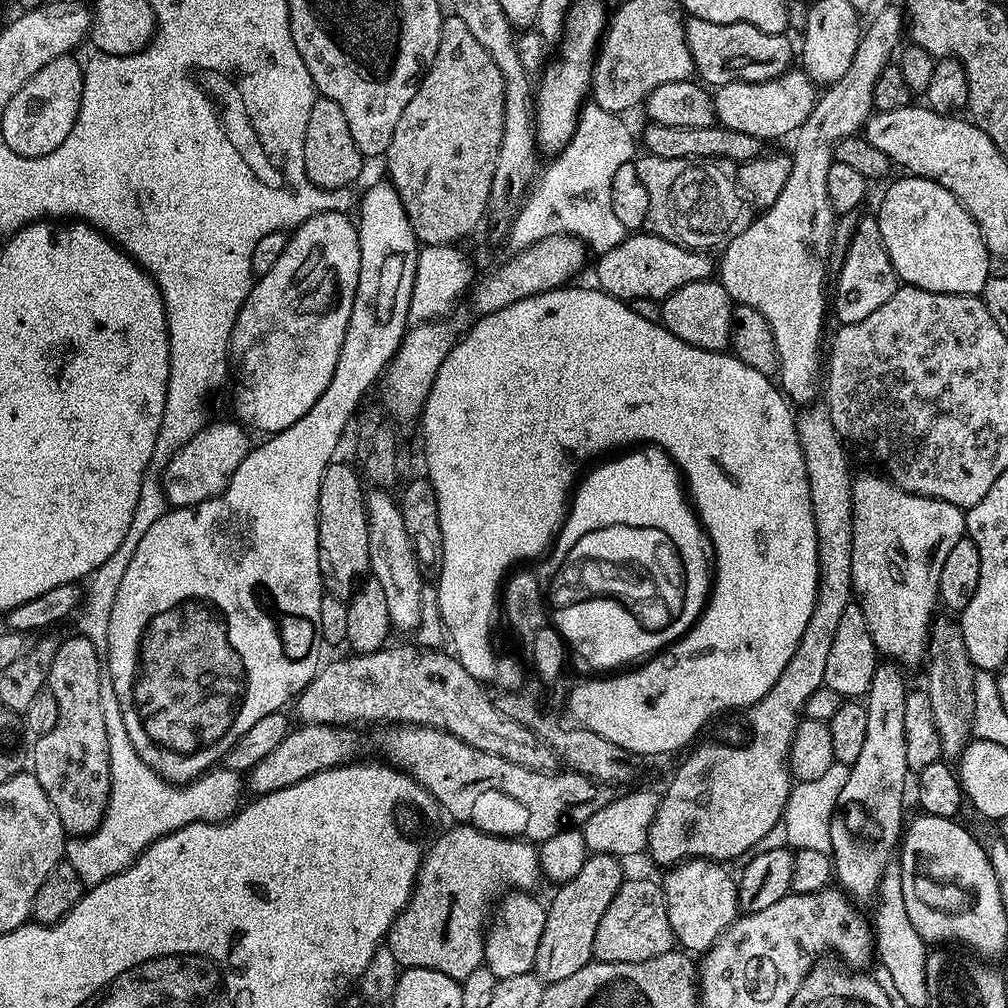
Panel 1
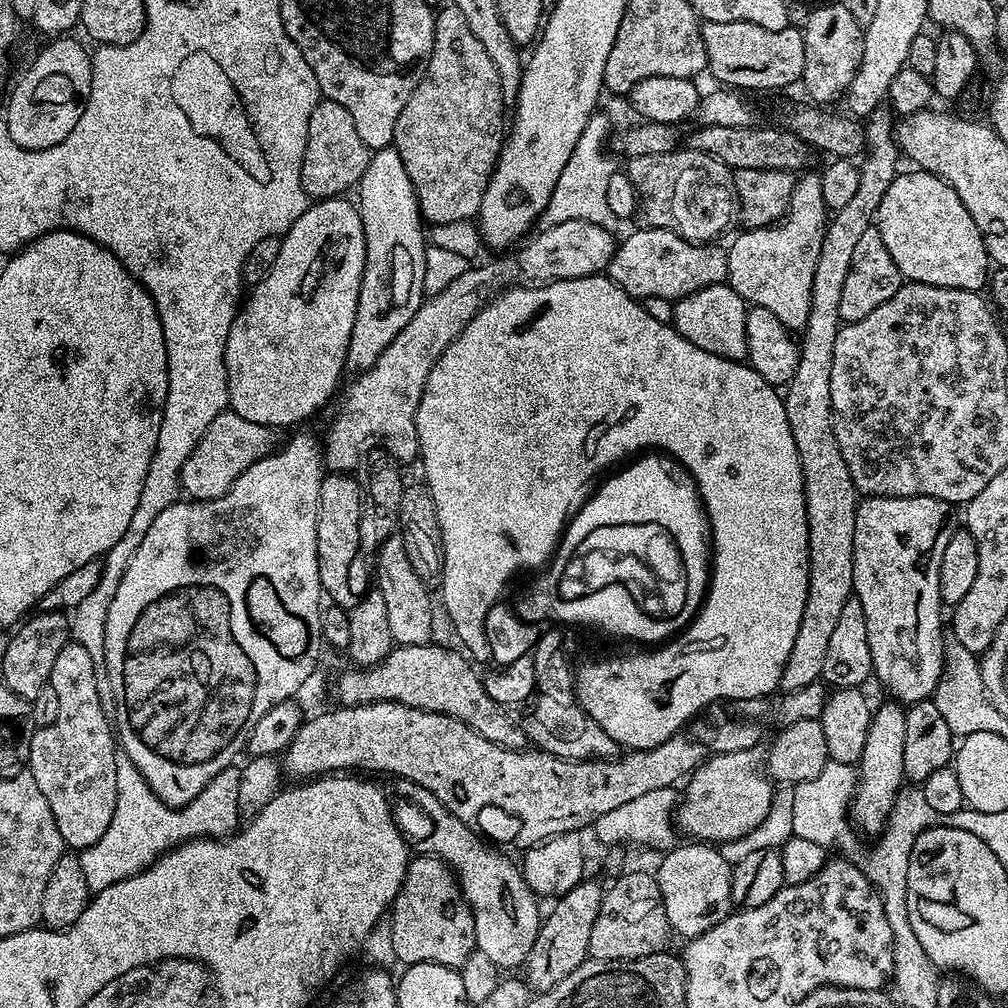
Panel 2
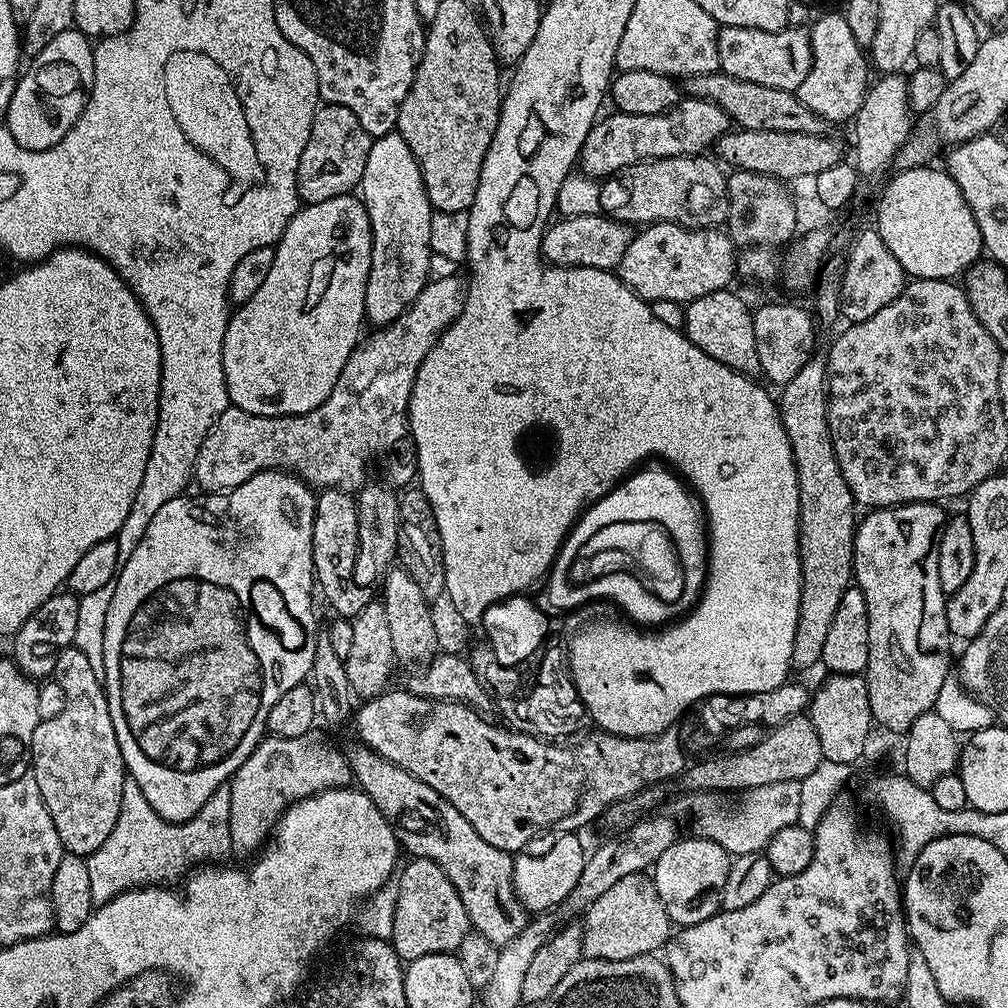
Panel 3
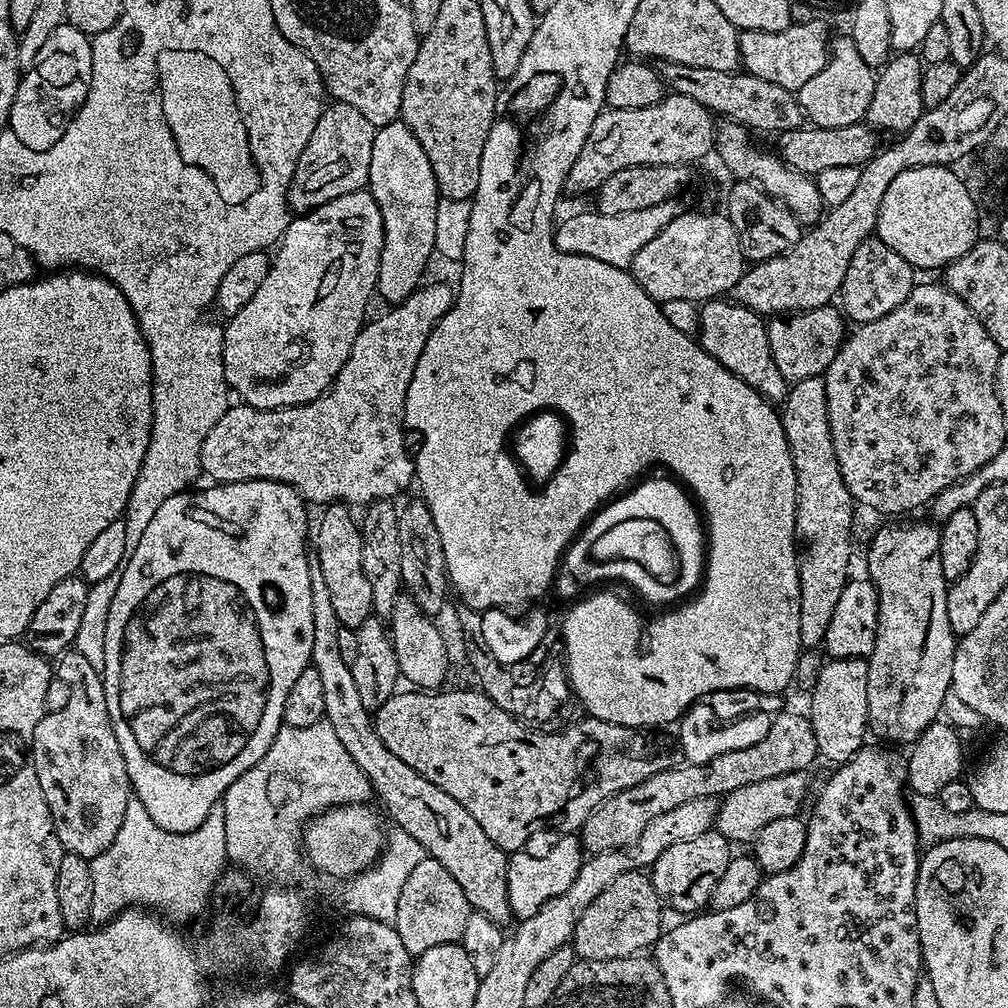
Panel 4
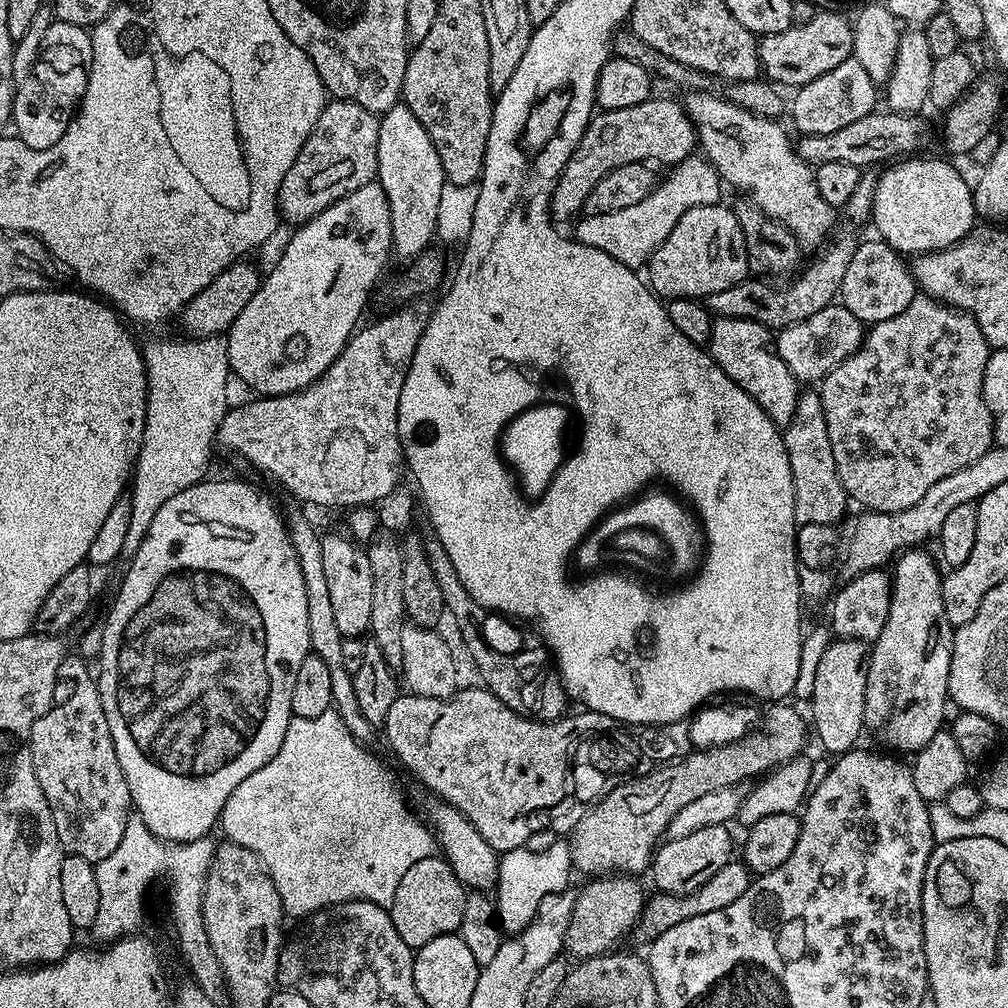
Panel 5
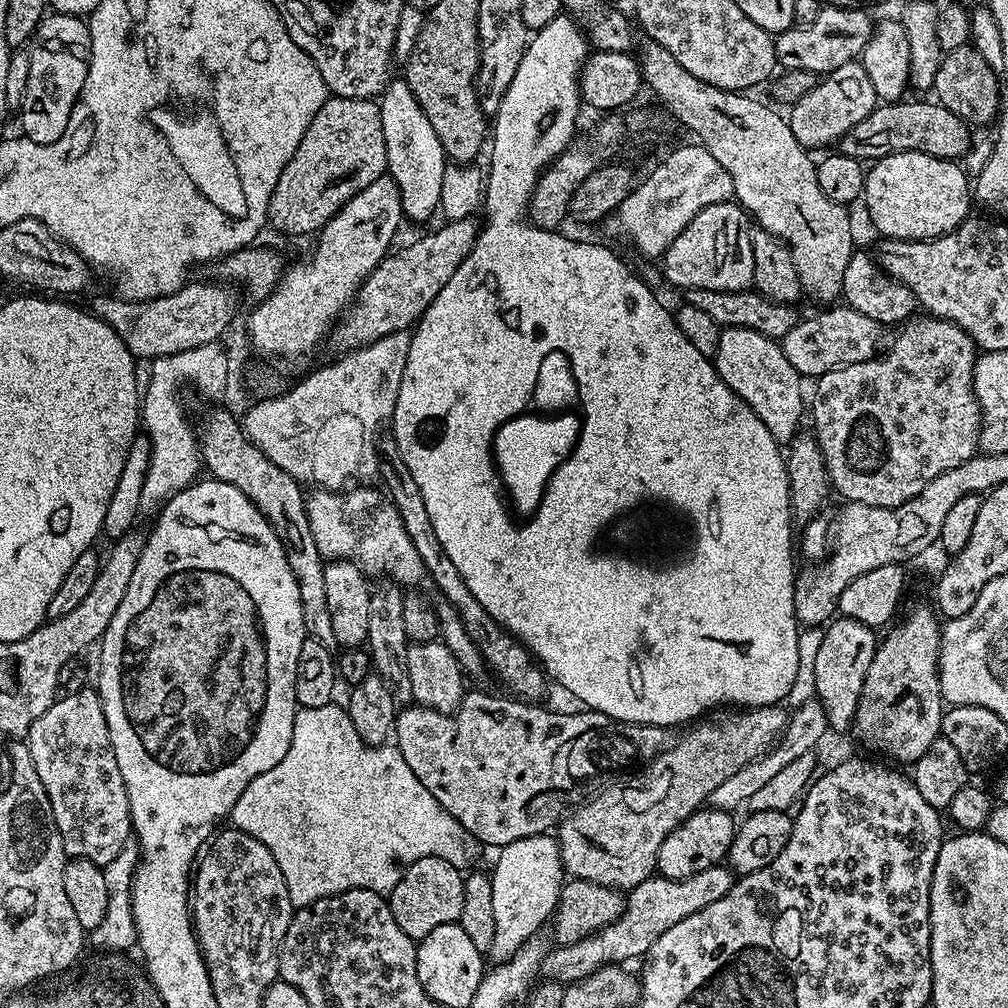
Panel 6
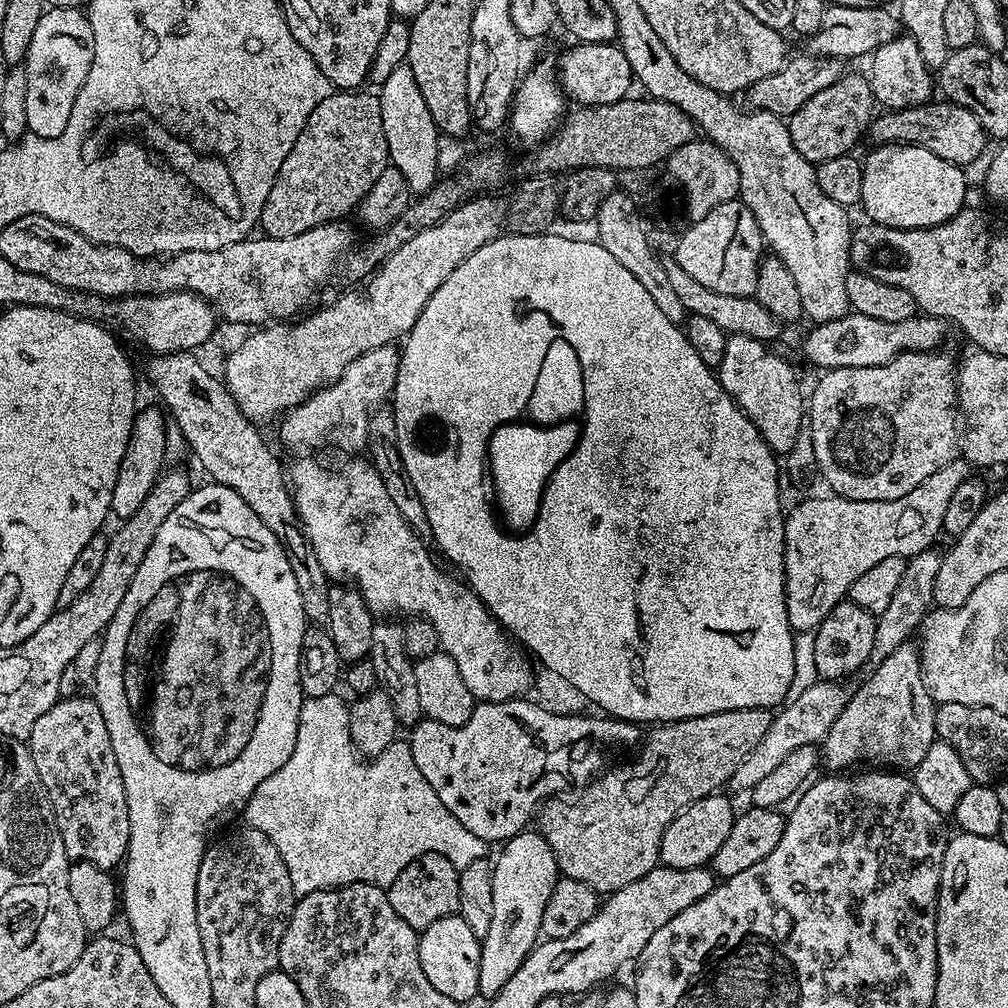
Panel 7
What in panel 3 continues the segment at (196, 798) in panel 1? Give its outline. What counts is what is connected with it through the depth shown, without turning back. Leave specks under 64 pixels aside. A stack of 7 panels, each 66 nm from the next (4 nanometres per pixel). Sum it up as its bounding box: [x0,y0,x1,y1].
[86,778,233,905]

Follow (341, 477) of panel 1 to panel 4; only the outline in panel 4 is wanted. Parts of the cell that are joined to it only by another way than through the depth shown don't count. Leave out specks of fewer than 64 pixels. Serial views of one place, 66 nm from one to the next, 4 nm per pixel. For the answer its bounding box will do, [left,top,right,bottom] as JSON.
[314,502,372,630]

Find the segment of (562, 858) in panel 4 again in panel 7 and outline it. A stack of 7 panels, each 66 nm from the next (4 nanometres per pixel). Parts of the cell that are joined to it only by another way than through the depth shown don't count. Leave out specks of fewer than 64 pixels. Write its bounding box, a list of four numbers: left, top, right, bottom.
[480,830,558,994]

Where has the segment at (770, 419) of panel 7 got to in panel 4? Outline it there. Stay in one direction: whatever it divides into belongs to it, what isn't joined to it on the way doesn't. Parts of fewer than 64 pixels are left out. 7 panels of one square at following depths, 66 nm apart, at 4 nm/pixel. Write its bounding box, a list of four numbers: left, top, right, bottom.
[698,298,790,401]

